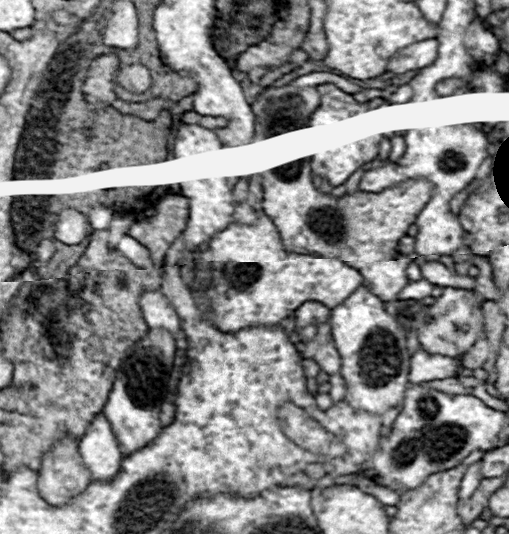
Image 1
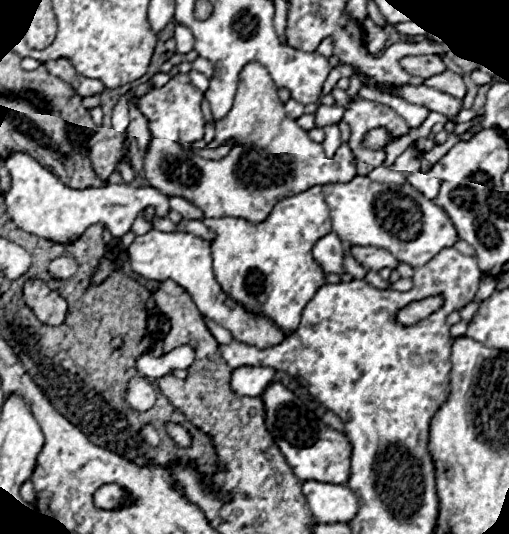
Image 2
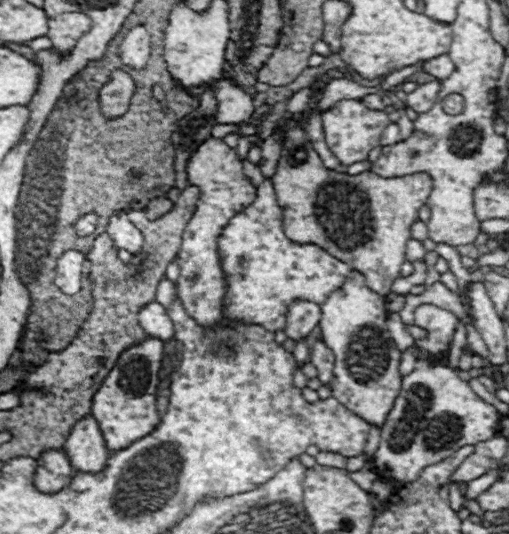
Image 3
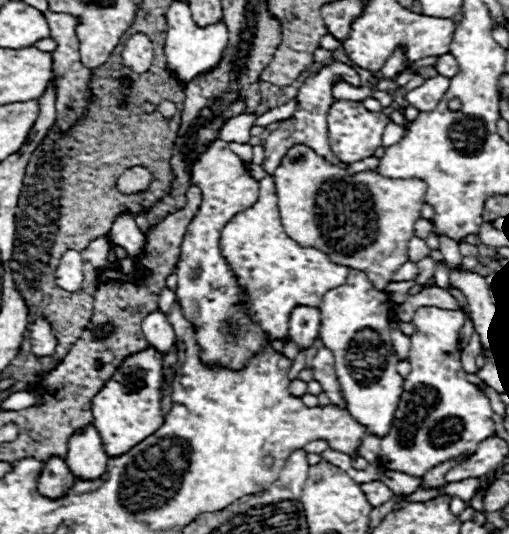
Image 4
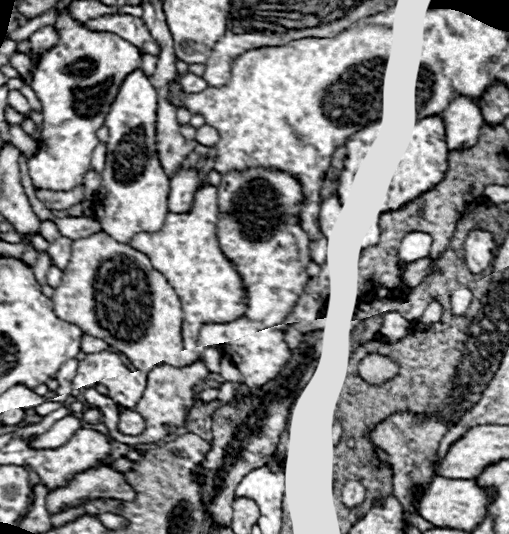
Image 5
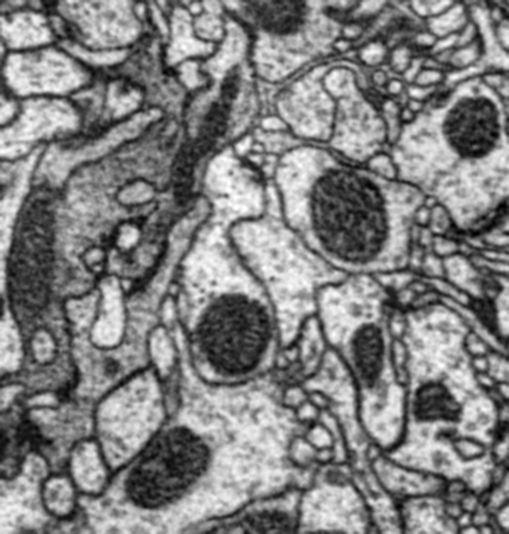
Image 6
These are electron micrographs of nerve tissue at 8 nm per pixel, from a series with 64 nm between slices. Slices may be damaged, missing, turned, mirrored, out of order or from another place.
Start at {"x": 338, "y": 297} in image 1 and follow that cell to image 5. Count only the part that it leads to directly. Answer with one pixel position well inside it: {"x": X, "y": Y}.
{"x": 185, "y": 250}

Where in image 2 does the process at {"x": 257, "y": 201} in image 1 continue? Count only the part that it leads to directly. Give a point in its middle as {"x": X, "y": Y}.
{"x": 179, "y": 203}

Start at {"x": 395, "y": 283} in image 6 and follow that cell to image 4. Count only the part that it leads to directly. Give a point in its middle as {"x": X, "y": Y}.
{"x": 408, "y": 273}

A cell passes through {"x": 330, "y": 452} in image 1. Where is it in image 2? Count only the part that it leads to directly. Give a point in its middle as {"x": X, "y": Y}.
{"x": 416, "y": 311}

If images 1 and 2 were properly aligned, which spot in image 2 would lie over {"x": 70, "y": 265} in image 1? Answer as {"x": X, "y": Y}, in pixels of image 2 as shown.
{"x": 171, "y": 416}

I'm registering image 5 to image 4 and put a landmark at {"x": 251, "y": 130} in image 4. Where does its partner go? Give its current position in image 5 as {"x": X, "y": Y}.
{"x": 224, "y": 394}

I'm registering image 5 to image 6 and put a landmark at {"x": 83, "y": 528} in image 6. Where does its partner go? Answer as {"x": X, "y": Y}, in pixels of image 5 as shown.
{"x": 480, "y": 57}

